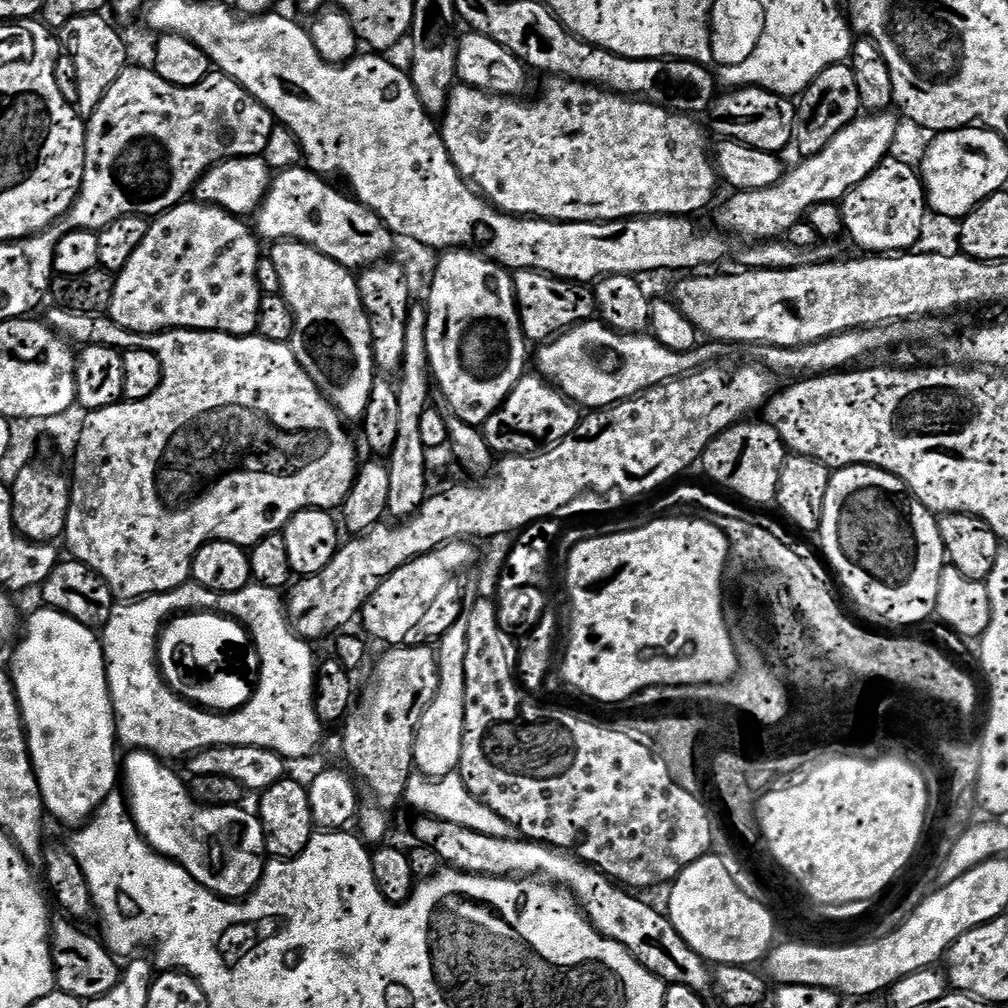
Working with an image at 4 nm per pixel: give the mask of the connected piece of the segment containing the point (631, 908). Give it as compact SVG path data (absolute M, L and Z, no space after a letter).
M432 816L417 819L416 836L421 845L431 849L449 869L469 872L475 876L507 876L510 878L541 878L566 889L580 905L581 911L606 938L626 946L626 950L650 974L663 980L665 985L688 986L698 995L707 997L714 988L714 972L709 961L704 960L674 930L667 915L652 904L639 900L639 895L625 890L611 881L603 872L579 857L561 849L549 848L536 841L526 843L526 856L508 856L506 838L494 838L490 834L478 834L458 822L435 820Z

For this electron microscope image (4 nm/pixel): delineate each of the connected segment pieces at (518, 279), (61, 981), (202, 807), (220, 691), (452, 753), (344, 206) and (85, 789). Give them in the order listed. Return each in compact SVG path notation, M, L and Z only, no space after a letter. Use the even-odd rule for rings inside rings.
M529 268L513 271L512 285L524 337L533 345L539 346L597 315L596 297L589 285L577 284L574 280L563 280L557 276L547 276L544 272L535 272Z
M68 918L53 919L50 924L50 943L52 945L52 965L56 975L56 987L59 991L87 1002L102 994L110 994L118 986L122 968L117 957L104 947L103 939L91 936L79 928L79 923ZM96 939L96 940L95 940Z
M132 750L127 753L128 757L123 757L122 760L122 788L126 793L126 803L129 812L132 814L132 821L136 824L136 829L142 834L142 838L146 841L155 852L160 856L166 857L168 860L173 860L176 864L182 865L184 869L198 881L206 890L210 890L215 896L222 896L225 900L242 900L255 890L258 882L264 877L264 866L266 863L266 849L264 846L264 827L260 821L259 815L255 811L247 812L247 807L244 806L210 806L209 804L199 804L192 797L189 785L186 780L183 780L178 773L175 772L175 767L169 766L161 757L153 756L150 752L142 752Z
M185 611L183 614L173 615L167 621L158 641L158 663L168 685L184 699L207 708L210 714L215 714L222 722L238 722L248 701L248 656L250 660L250 637L247 628L239 620L216 611Z
M458 618L444 632L440 640L440 648L435 649L438 662L438 694L426 706L422 718L416 727L416 737L410 757L415 771L421 776L429 776L431 780L441 780L443 776L453 775L459 769L462 758L462 742L464 741L464 723L466 722L466 619Z
M307 166L286 168L273 175L255 220L254 231L261 241L297 240L349 270L363 270L391 257L394 237L382 218L351 195L343 196L332 182Z
M39 606L28 616L28 625L24 628L24 637L20 640L20 645L12 652L12 668L10 675L12 684L16 688L16 697L20 703L20 718L24 735L28 741L28 760L32 764L31 771L38 778L40 793L44 799L44 807L47 815L56 820L61 820L64 824L83 825L91 820L98 805L104 803L106 797L113 795L115 786L118 784L118 756L116 760L116 748L118 749L118 737L116 735L116 715L112 709L112 699L108 689L108 671L104 661L104 646L101 637L91 628L87 628L82 622L70 618L70 614L62 614L58 610L47 606Z

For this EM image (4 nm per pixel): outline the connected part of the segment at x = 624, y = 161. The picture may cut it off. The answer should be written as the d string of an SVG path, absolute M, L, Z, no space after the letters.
M563 78L547 82L544 93L529 104L523 104L520 98L494 96L461 83L448 94L439 125L440 137L453 166L493 208L509 216L577 224L646 216L692 218L711 202L718 173L710 144L708 148L709 133L703 123L696 121L699 119L595 84Z

